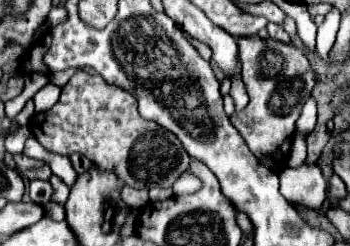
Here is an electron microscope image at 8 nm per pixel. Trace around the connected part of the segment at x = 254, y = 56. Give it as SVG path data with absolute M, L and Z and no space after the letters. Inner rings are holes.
M242 37L242 39L238 39L238 47L240 47L240 59L244 61L242 63L242 81L246 85L246 93L248 93L250 101L248 101L246 109L232 115L232 125L240 131L246 145L250 147L250 151L254 151L254 155L258 155L258 159L262 159L262 163L266 167L270 167L270 171L280 171L288 165L292 137L296 131L296 121L300 117L302 105L310 97L312 87L316 85L314 73L308 65L304 51L296 49L294 45L278 43L274 39L264 41L260 37Z

